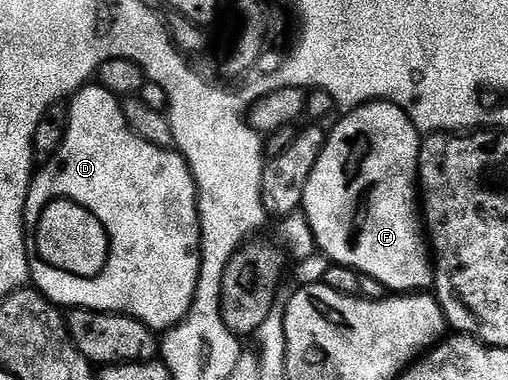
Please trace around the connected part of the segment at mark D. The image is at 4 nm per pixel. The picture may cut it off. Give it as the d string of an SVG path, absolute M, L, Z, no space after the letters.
M89 83L72 94L68 105L68 130L60 150L39 166L28 189L24 208L24 235L28 239L28 271L30 281L53 305L74 309L96 309L99 313L124 313L138 319L157 331L173 329L190 311L198 291L200 258L200 200L196 194L196 180L188 166L188 160L175 148L155 146L128 128L123 114L121 98L106 91L99 83Z

